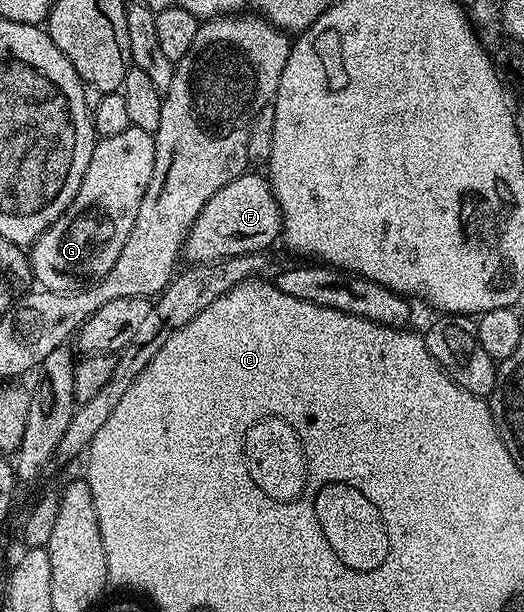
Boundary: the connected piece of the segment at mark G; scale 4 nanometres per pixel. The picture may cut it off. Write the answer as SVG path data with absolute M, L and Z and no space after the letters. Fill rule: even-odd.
M130 126L124 129L124 133L116 133L116 137L99 138L95 142L92 161L88 161L88 169L84 169L76 197L72 197L65 213L55 223L48 225L48 229L44 229L44 233L40 233L40 237L29 248L30 274L39 288L78 291L95 279L104 277L104 273L116 265L116 257L120 257L120 249L124 249L124 241L128 241L128 233L132 233L132 221L136 221L136 209L140 209L144 189L148 189L148 181L152 181L152 165L155 161L153 134L144 129Z

